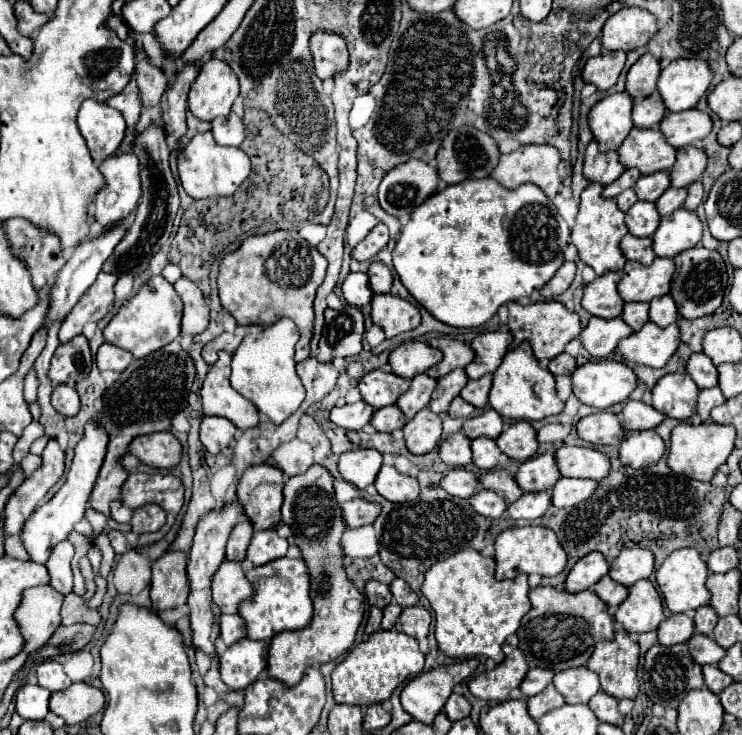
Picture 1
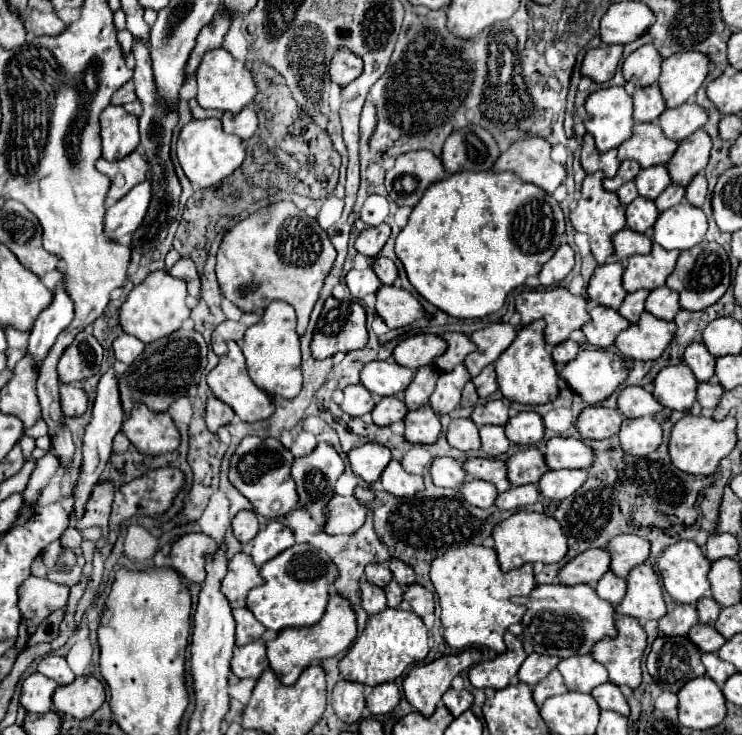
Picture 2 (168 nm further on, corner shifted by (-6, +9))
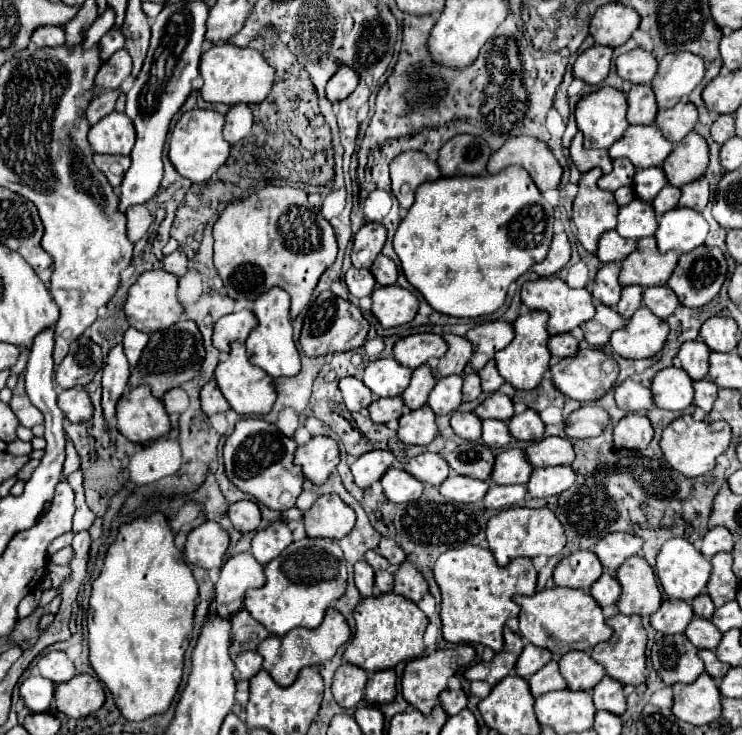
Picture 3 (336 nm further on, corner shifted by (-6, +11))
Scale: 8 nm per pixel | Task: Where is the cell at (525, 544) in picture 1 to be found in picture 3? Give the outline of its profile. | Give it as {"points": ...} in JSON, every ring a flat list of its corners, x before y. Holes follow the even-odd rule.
{"points":[[512,506,492,516,486,526,486,540,490,544,490,552,494,554,500,566,506,566,510,560,518,556,526,556,526,558,534,558,540,554,556,556,566,544,562,524,548,508,534,510,534,508,522,508,522,506]]}

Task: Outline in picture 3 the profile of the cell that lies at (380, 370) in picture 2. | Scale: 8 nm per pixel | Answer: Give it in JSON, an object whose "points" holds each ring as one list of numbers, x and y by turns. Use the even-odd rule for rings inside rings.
{"points":[[382,358,370,362,362,372,362,382,374,396,400,396,408,386,412,370,398,364,394,358]]}

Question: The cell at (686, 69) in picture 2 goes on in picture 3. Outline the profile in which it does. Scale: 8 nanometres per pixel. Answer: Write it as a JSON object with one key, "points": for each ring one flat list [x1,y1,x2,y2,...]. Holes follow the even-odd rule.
{"points":[[674,52,666,54,660,60,658,74,652,80,652,90,658,102,658,108,672,108,680,100,686,100,688,94,702,82,706,74,706,64,700,56,692,52]]}

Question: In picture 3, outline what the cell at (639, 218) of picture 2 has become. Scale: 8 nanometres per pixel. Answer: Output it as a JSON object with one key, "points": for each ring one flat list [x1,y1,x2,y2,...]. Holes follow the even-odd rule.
{"points":[[636,198,630,204,622,206,618,212,616,232,622,238,640,240,644,236,654,236,656,228,658,228,658,222,656,222,656,214,650,202,642,202]]}

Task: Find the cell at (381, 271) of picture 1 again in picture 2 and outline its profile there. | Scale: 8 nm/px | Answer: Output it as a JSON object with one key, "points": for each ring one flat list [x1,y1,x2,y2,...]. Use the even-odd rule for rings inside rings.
{"points":[[378,256,372,264,376,276,380,278,382,284,394,284,398,280,398,268,396,264,390,260,390,258,384,258,384,256]]}

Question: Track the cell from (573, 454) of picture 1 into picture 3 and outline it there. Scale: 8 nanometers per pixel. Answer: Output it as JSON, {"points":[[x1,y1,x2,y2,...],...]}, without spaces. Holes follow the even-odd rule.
{"points":[[550,436,550,438,544,438,540,442,530,444,524,450,524,454,534,468,572,464,572,460,574,460,574,448,572,448,570,440,558,438,558,436]]}

